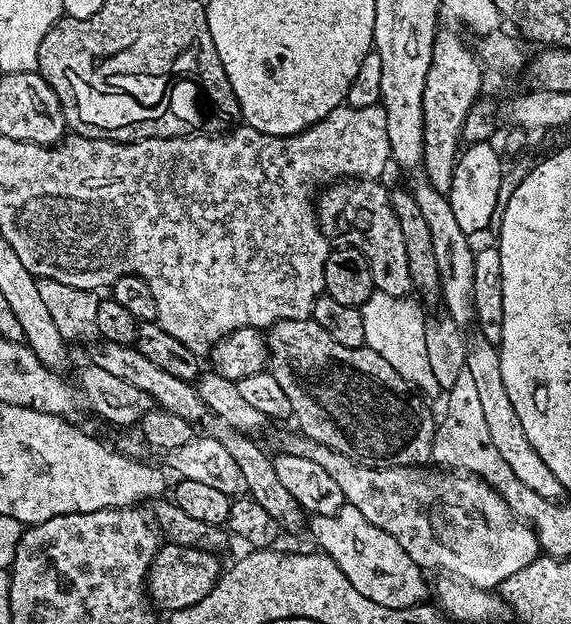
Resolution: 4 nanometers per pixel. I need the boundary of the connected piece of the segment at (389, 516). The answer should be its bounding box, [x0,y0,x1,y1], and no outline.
[280,432,540,591]

